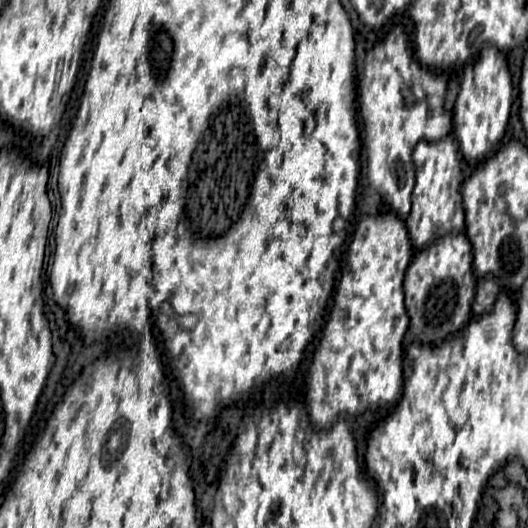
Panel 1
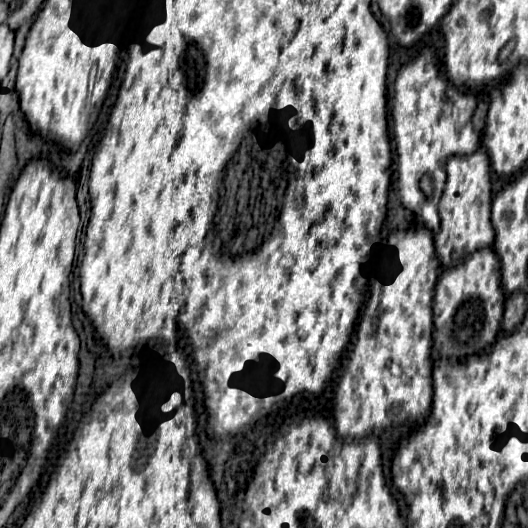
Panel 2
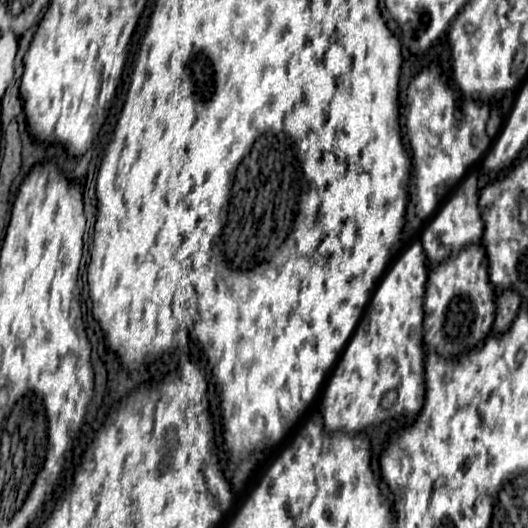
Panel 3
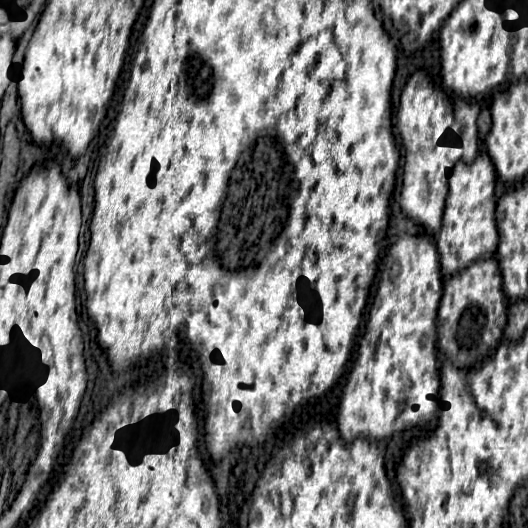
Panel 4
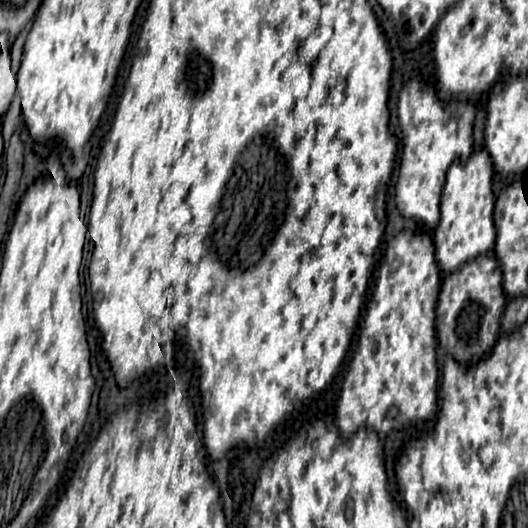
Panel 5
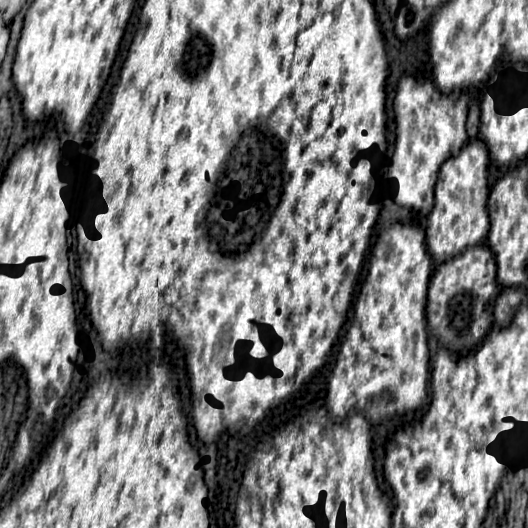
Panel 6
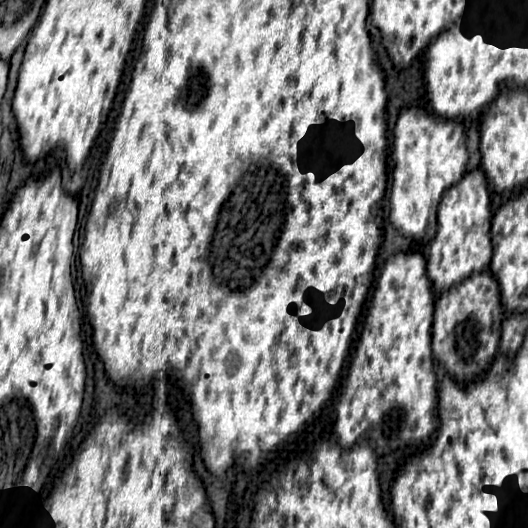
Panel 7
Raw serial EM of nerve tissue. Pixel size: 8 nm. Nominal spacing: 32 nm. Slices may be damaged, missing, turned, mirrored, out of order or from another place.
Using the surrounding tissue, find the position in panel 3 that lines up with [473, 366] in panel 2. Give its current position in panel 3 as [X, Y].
[463, 360]

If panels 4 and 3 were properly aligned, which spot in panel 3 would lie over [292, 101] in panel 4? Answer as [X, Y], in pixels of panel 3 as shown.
[301, 106]

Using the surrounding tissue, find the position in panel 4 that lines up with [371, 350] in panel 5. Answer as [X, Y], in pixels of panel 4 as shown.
[374, 357]

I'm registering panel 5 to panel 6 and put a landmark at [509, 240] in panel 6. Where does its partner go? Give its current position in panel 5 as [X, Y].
[518, 253]

